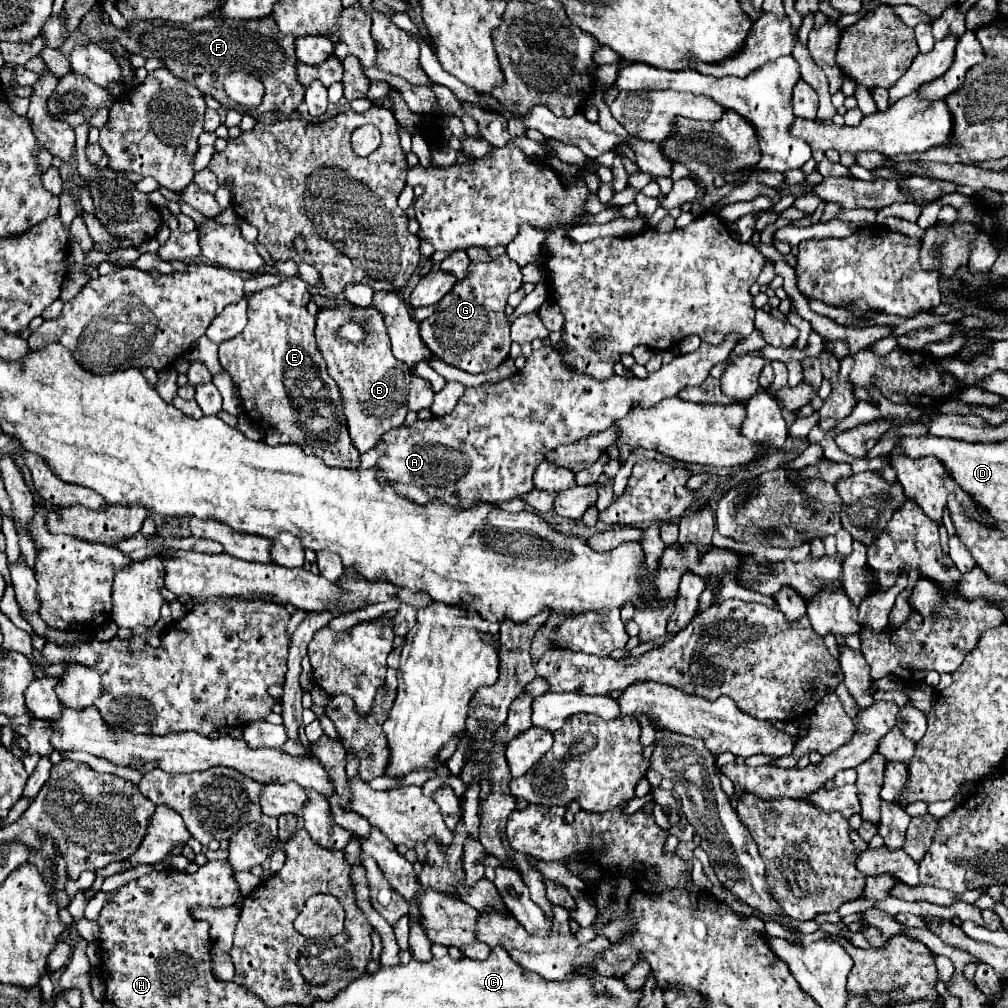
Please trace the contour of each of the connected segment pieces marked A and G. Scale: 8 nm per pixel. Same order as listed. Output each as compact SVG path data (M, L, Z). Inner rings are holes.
M701 342L695 352L679 354L673 362L661 366L647 378L625 378L613 376L605 382L573 374L561 366L561 358L551 346L533 350L527 364L517 374L495 384L483 384L479 388L467 388L459 398L451 414L443 418L429 418L425 422L417 420L411 428L405 424L397 430L389 430L383 442L387 444L387 454L377 462L381 468L381 478L393 482L393 488L417 504L425 504L431 498L443 498L453 506L473 506L475 502L505 502L515 496L523 496L535 488L533 474L535 468L545 460L545 454L561 444L571 444L575 440L587 438L591 434L605 432L613 422L625 418L633 406L651 408L665 398L677 394L685 386L697 386L709 378L715 364L729 358L733 342L725 346L709 346Z
M499 256L487 264L471 262L467 278L459 280L453 290L437 302L437 310L419 324L421 340L435 356L465 372L479 374L495 370L509 358L513 340L505 306L509 294L521 288L521 280L521 268L509 260L509 256Z

